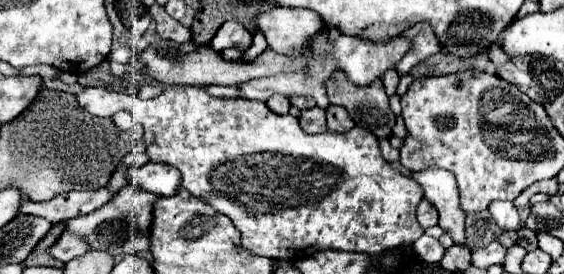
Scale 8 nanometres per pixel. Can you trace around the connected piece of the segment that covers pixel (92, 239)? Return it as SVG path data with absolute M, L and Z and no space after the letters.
M124 186L112 200L108 200L98 210L70 218L66 222L66 230L74 236L88 242L90 250L102 250L112 256L120 254L138 254L142 250L148 250L150 246L150 222L152 222L152 204L158 196L146 194L134 186Z

